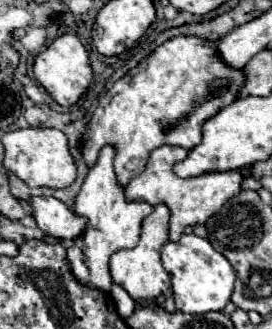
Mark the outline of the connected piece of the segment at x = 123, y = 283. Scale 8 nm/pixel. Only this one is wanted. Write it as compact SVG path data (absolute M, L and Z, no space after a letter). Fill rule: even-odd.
M157 206L141 226L141 240L131 250L119 250L109 260L111 278L115 284L119 284L135 302L151 302L165 290L169 290L169 274L165 272L161 264L161 248L167 244L167 222L169 222L169 210L167 206Z

